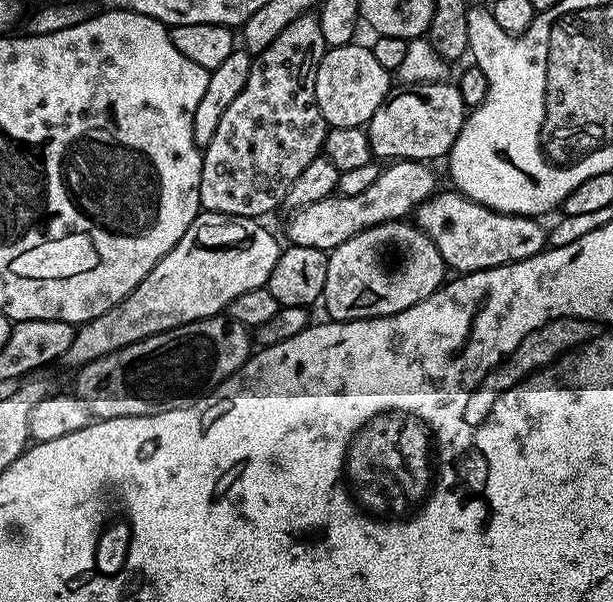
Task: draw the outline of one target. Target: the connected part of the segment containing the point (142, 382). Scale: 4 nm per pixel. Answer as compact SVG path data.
M220 316L202 318L199 322L185 322L183 326L175 326L172 330L144 338L141 342L130 344L118 352L110 352L79 367L77 374L80 375L76 378L74 393L86 400L97 419L137 418L170 412L183 406L195 406L216 387L223 386L224 381L248 361L253 350L254 342L249 327L241 322L227 322Z

